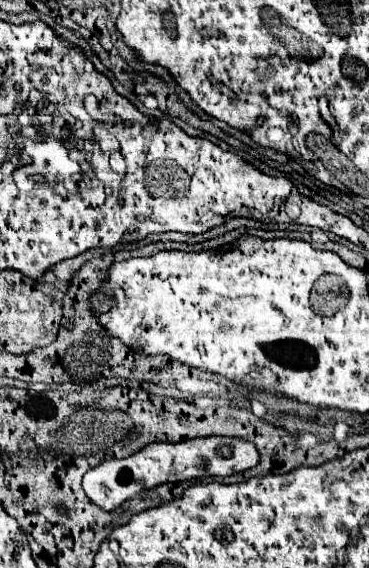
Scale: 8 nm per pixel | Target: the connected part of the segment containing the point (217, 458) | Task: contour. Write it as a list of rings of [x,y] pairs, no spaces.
[[[200,436],[200,438],[176,442],[176,444],[152,442],[128,458],[108,460],[88,470],[82,486],[94,504],[98,504],[106,512],[112,512],[122,502],[126,502],[128,498],[132,498],[134,494],[142,490],[150,490],[166,482],[198,480],[204,476],[232,476],[236,472],[254,468],[258,462],[260,462],[260,452],[256,450],[256,446],[240,438]]]

